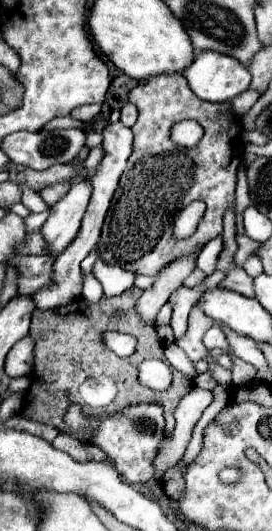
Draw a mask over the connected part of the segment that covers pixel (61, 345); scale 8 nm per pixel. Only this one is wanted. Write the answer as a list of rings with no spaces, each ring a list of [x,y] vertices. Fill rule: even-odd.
[[[129,288],[119,296],[107,298],[103,296],[97,304],[85,302],[85,298],[77,298],[75,302],[55,308],[55,310],[33,310],[31,314],[31,338],[35,340],[33,356],[35,356],[35,380],[25,396],[23,416],[33,418],[35,422],[57,428],[63,434],[77,438],[79,442],[89,442],[91,434],[83,434],[83,430],[71,430],[65,426],[63,416],[71,404],[81,406],[83,414],[91,418],[105,418],[115,414],[127,406],[141,402],[157,402],[165,408],[167,436],[173,432],[173,410],[179,400],[185,396],[185,376],[175,372],[173,382],[167,390],[155,392],[151,388],[139,386],[137,370],[145,356],[153,358],[153,352],[163,352],[163,344],[157,338],[153,326],[145,326],[137,314],[133,312],[135,300],[143,294],[141,288]],[[115,312],[123,312],[121,318],[115,318]],[[105,330],[123,330],[127,334],[137,336],[139,350],[129,358],[119,358],[101,342],[101,334]]]

